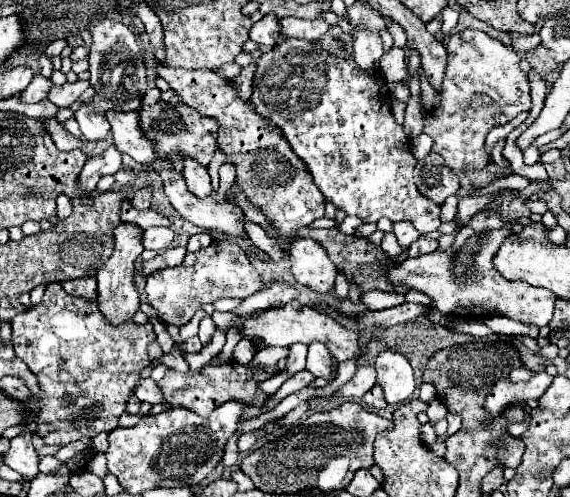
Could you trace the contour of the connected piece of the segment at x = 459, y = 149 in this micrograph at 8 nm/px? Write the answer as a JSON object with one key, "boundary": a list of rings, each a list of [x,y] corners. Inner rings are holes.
{"boundary":[[[464,29],[460,33],[454,33],[446,43],[446,51],[448,51],[448,67],[446,67],[446,79],[442,83],[442,93],[440,93],[442,105],[424,117],[424,133],[434,139],[432,151],[440,153],[450,169],[454,169],[454,171],[484,169],[490,163],[490,155],[484,153],[484,139],[486,139],[488,131],[494,125],[502,125],[502,123],[514,119],[518,113],[528,111],[532,107],[530,85],[520,69],[522,57],[512,47],[506,47],[504,43],[500,43],[500,41],[492,39],[490,35],[486,35],[484,31],[476,31],[476,29]],[[474,93],[492,97],[494,105],[490,105],[490,107],[484,105],[484,107],[472,109],[470,99]]]}

